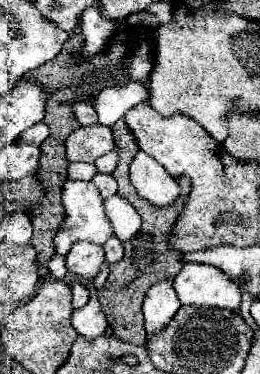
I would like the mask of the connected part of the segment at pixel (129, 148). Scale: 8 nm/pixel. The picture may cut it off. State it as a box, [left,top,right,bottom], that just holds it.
[99,120,189,346]

